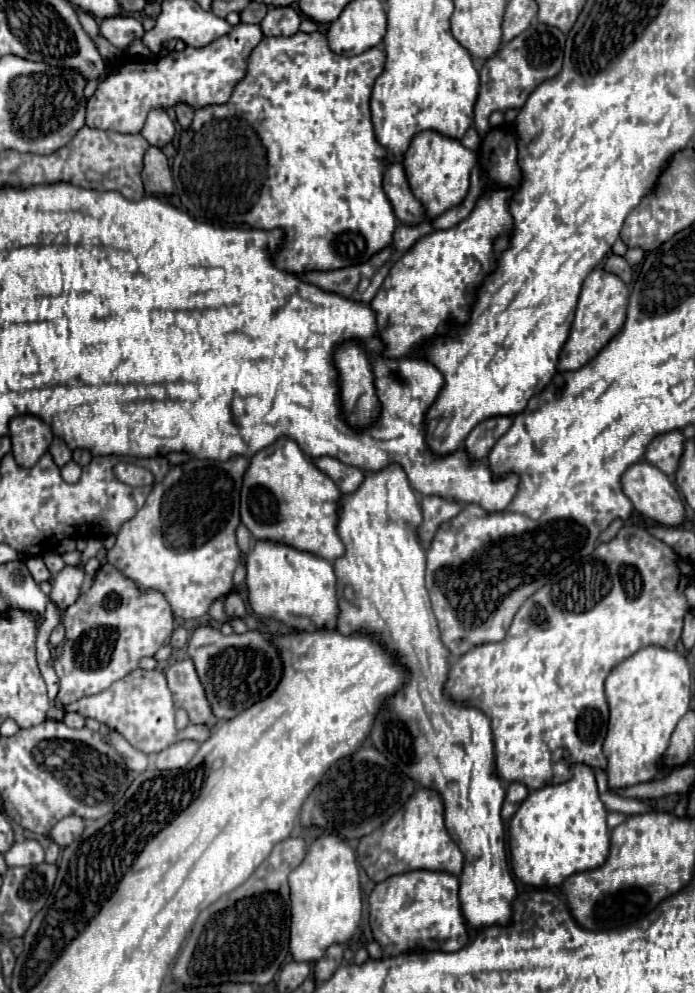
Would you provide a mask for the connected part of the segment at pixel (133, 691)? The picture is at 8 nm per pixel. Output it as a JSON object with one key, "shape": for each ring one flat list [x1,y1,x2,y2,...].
{"shape":[[136,669,136,671,128,673,124,679,112,683,112,687,102,691,100,695,82,697,80,701,62,705,62,709,76,711,84,717,94,717,96,721,106,723,110,729,118,731,132,747,140,749,146,755,160,753,164,747,170,747,172,743,178,743,180,739,192,739,192,741,204,743,206,739,210,739,212,729,214,729,214,727,208,727,206,723,202,723,202,725,190,723,184,729,176,729,172,693,168,691,164,673,158,669,154,669,154,671]]}

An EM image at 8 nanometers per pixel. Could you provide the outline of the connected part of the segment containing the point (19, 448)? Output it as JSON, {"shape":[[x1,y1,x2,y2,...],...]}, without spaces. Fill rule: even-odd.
{"shape":[[20,415,10,421,12,453,22,467,32,467,48,451,52,437,52,429,34,415]]}

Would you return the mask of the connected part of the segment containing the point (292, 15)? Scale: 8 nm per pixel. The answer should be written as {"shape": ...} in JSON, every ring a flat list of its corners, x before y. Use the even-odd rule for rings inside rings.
{"shape":[[272,7,260,27,266,37,292,37,300,31,300,15,292,7]]}

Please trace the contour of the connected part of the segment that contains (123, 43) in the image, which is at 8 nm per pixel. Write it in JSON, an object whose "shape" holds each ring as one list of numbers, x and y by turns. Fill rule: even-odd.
{"shape":[[126,15,108,17,100,25,100,35,106,37,120,51,126,51,128,45,136,39,142,39,144,33,146,33,146,29,142,27,142,23,134,17,126,17]]}

